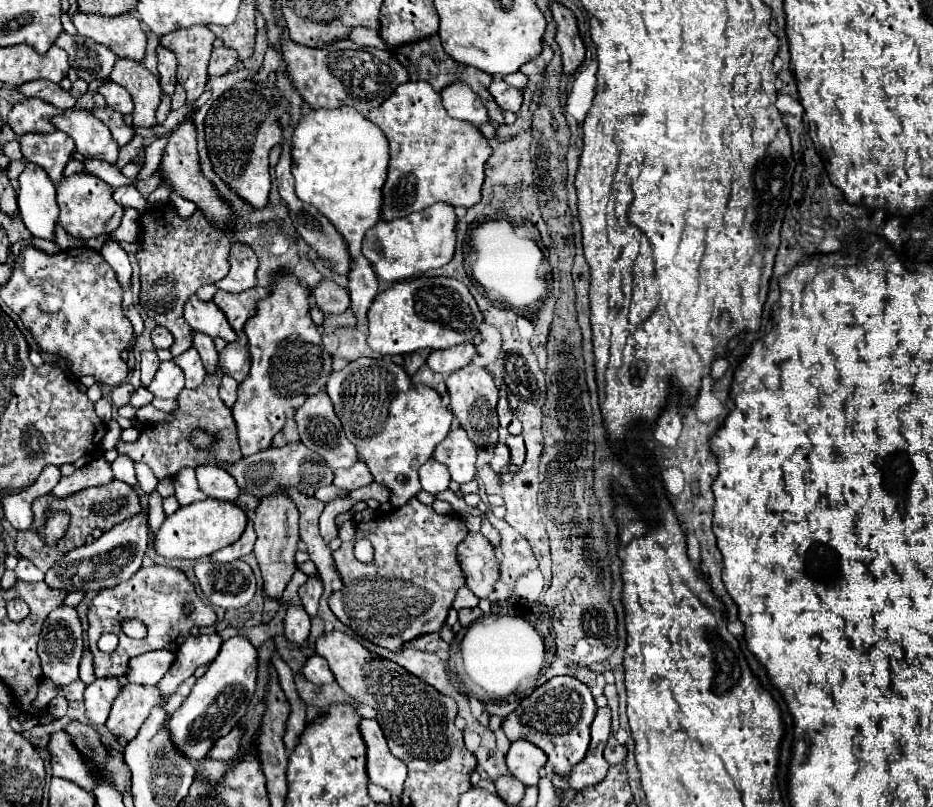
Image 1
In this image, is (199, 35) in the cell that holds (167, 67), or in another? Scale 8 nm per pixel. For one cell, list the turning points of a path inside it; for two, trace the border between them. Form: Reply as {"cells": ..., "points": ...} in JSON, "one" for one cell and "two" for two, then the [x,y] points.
{"cells":"two","points":[[160,44],[162,46],[165,46],[167,49],[170,49],[170,52],[173,52],[174,56],[176,57],[176,78],[178,84]]}

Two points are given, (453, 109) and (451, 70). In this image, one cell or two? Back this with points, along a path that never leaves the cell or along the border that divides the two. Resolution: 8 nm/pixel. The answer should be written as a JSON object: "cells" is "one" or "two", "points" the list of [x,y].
{"cells":"two","points":[[440,94],[451,85],[465,84],[486,105],[490,122]]}

